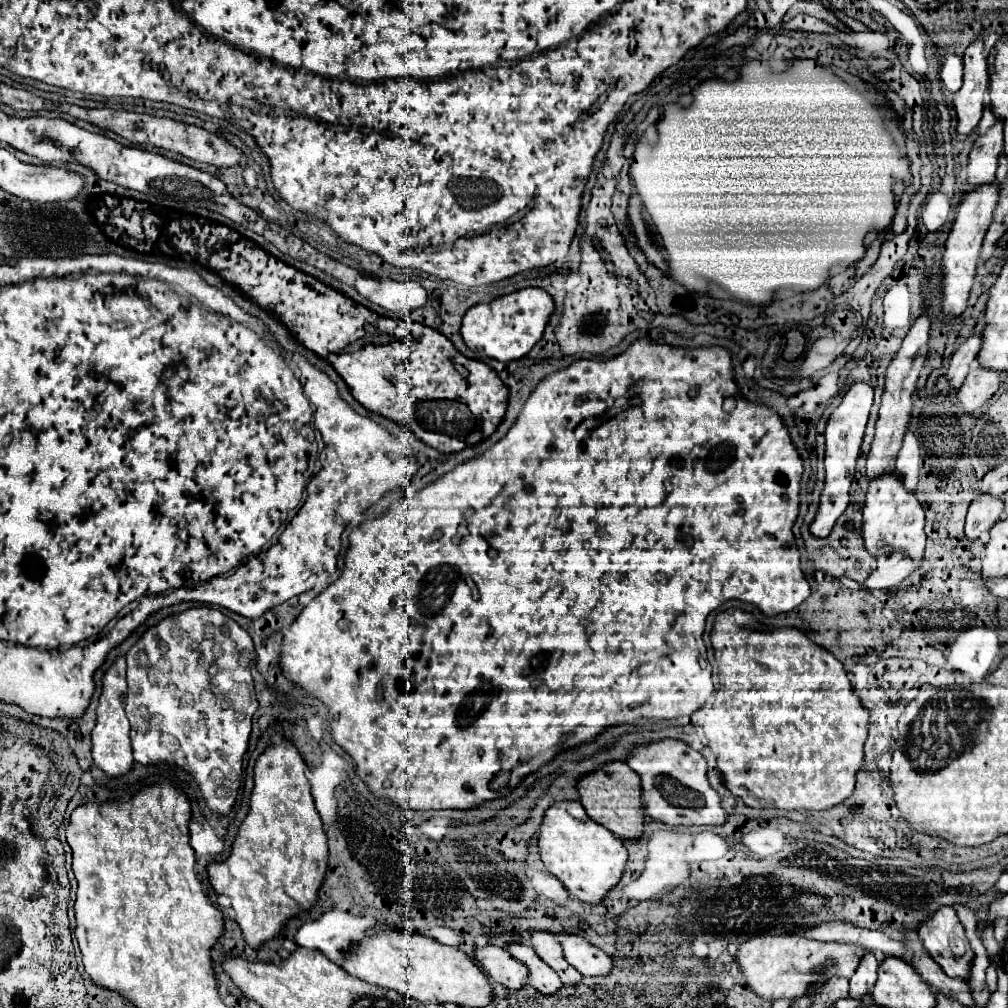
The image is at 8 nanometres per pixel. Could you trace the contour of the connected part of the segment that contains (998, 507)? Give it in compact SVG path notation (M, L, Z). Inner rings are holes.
M976 494L974 502L968 508L966 516L966 532L980 536L980 532L990 530L996 520L1000 520L1004 514L1004 502L992 494Z

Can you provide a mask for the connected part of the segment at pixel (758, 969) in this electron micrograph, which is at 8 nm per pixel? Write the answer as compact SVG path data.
M762 934L756 936L736 950L736 964L746 978L746 986L758 994L764 1000L778 1000L778 998L796 998L804 996L808 990L808 984L812 984L816 978L812 976L814 970L824 968L826 978L832 976L844 976L850 978L856 970L856 964L860 962L860 956L864 954L862 948L852 944L838 944L838 942L818 942L808 940L800 936L774 936L774 934Z

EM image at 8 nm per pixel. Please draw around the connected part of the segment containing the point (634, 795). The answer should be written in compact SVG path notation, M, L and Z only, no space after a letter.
M612 760L604 764L604 770L594 770L578 778L576 790L580 794L580 802L586 810L586 814L596 820L598 824L606 826L620 838L638 838L642 834L644 824L644 812L640 804L640 776L628 768L626 762Z

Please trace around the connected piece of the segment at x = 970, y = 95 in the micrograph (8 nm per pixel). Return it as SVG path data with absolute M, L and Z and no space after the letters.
M978 36L964 52L964 84L954 96L958 114L958 134L968 136L982 118L984 92L988 88L988 64L984 56L984 40Z

